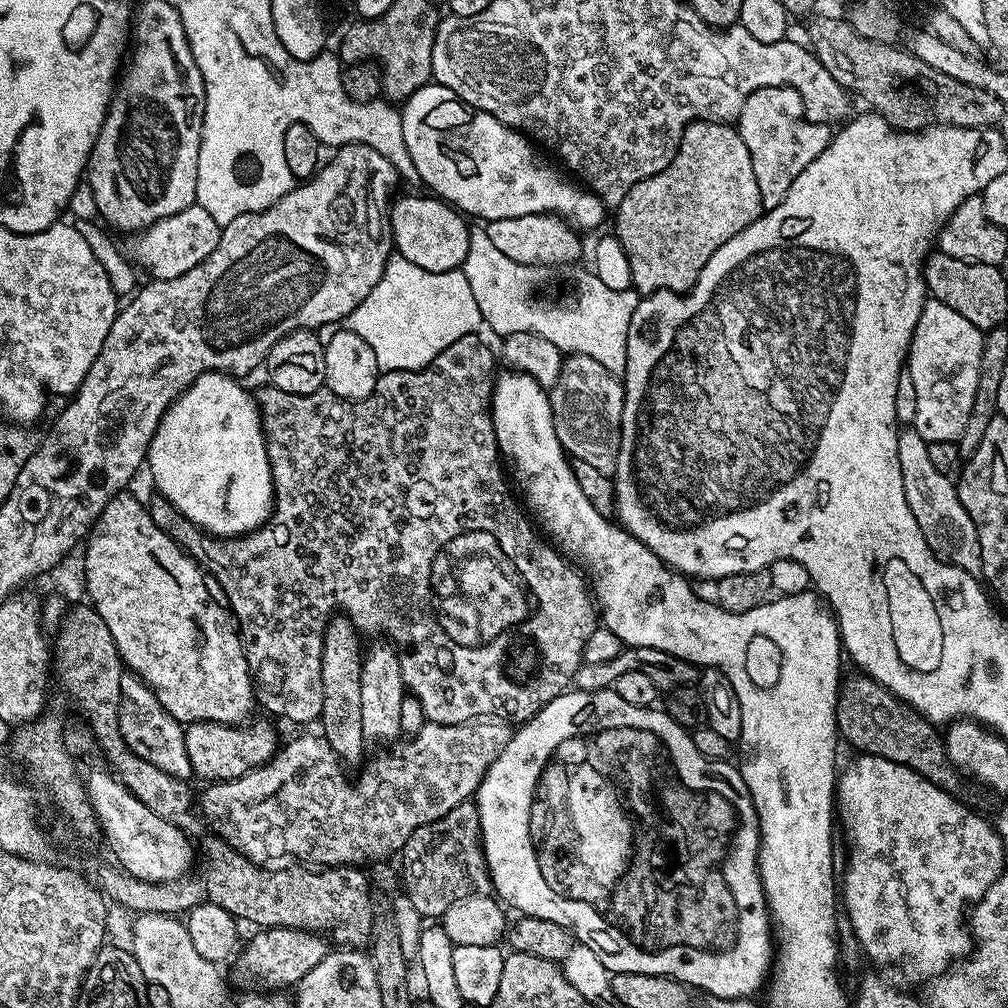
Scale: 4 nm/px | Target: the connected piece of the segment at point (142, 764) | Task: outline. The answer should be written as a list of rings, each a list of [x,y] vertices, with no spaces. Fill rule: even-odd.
[[[84,604],[78,605],[73,612],[72,609],[65,611],[64,618],[58,625],[60,633],[56,636],[56,646],[54,642],[54,660],[55,663],[56,660],[60,663],[60,680],[76,699],[81,714],[88,719],[88,724],[108,759],[107,767],[116,779],[122,781],[125,788],[131,788],[143,804],[150,806],[150,810],[158,814],[158,818],[166,818],[166,822],[179,828],[191,829],[197,813],[194,811],[194,792],[192,796],[188,789],[189,781],[170,778],[170,774],[158,770],[158,766],[150,766],[146,758],[138,758],[138,754],[134,754],[134,750],[130,750],[130,746],[126,746],[122,738],[118,718],[120,687],[126,669],[118,654],[118,646],[114,646],[110,638],[110,629],[106,627],[106,622],[102,622],[95,608]]]

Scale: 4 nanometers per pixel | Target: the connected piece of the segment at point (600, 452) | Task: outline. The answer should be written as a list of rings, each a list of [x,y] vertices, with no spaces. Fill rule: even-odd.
[[[574,352],[563,357],[558,382],[548,392],[548,401],[554,418],[554,434],[558,434],[565,453],[572,460],[590,462],[597,470],[615,473],[624,405],[621,377],[594,362],[594,358]]]

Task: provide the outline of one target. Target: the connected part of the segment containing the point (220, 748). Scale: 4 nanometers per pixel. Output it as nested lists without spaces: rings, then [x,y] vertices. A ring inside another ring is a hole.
[[[255,720],[245,724],[194,722],[187,725],[184,737],[193,777],[201,776],[204,782],[227,782],[268,763],[278,751],[276,732],[266,721]]]

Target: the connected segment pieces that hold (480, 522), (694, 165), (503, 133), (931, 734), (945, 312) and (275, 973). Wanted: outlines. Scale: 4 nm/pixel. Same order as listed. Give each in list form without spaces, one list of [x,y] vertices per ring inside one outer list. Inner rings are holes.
[[[473,334],[471,336],[458,338],[458,342],[446,346],[446,350],[442,350],[442,354],[438,354],[438,358],[434,358],[425,368],[419,368],[416,372],[384,372],[383,374],[377,375],[374,390],[365,398],[365,400],[343,400],[342,398],[338,398],[338,394],[329,392],[327,387],[322,387],[314,394],[306,394],[305,396],[286,394],[286,390],[278,390],[271,386],[264,386],[264,389],[262,389],[260,393],[257,391],[254,399],[260,409],[260,420],[264,423],[264,440],[268,444],[268,461],[272,467],[272,494],[274,503],[272,505],[272,515],[268,517],[268,522],[263,524],[261,528],[257,528],[255,532],[247,532],[244,536],[209,536],[207,532],[197,528],[195,524],[191,524],[172,504],[159,502],[160,504],[151,505],[150,511],[152,513],[152,520],[156,525],[159,526],[162,531],[167,532],[168,537],[170,537],[178,547],[184,549],[184,551],[200,565],[201,569],[203,569],[211,579],[212,576],[216,579],[217,585],[215,584],[215,587],[217,589],[220,587],[221,590],[224,591],[225,597],[223,596],[223,599],[226,601],[227,607],[230,609],[231,615],[238,625],[240,639],[244,646],[244,657],[248,659],[248,669],[252,675],[254,700],[259,707],[261,704],[266,711],[273,712],[274,715],[281,716],[284,720],[293,720],[296,724],[308,724],[311,720],[312,722],[319,721],[323,704],[323,686],[320,681],[320,655],[323,652],[324,632],[327,629],[330,617],[337,611],[335,608],[341,608],[339,611],[346,614],[358,633],[381,632],[381,634],[384,635],[381,637],[391,641],[396,649],[398,666],[402,672],[405,689],[407,689],[411,695],[416,696],[418,702],[422,702],[422,710],[426,714],[428,721],[433,724],[465,724],[468,720],[479,720],[481,718],[499,718],[505,722],[513,722],[512,720],[516,720],[515,722],[523,722],[529,720],[538,710],[542,710],[542,706],[546,706],[546,702],[550,702],[555,696],[560,695],[561,692],[565,691],[565,689],[575,681],[576,672],[579,670],[580,665],[584,663],[586,638],[590,638],[590,634],[594,634],[594,630],[598,626],[598,608],[594,603],[593,597],[590,595],[590,588],[586,583],[585,577],[581,575],[581,573],[577,571],[577,569],[573,567],[573,565],[569,563],[569,561],[565,559],[565,557],[561,555],[561,553],[557,551],[557,549],[553,547],[539,531],[536,533],[535,530],[532,529],[533,521],[526,515],[525,509],[518,503],[517,497],[510,487],[509,477],[502,467],[502,457],[500,455],[500,448],[496,445],[494,422],[492,421],[492,385],[495,384],[498,375],[498,367],[496,368],[498,356],[494,351],[494,348],[491,348],[482,337],[483,335]],[[458,532],[460,532],[460,536],[458,536],[456,544],[452,546],[452,550],[446,550],[444,556],[438,560],[438,558],[434,556],[434,552],[438,550],[438,546],[440,546],[442,542],[446,542],[448,538],[452,538],[454,534],[458,534]]]
[[[696,120],[689,124],[670,166],[638,182],[614,210],[614,235],[626,252],[626,262],[630,262],[632,287],[641,294],[687,293],[696,285],[702,266],[710,262],[710,254],[730,242],[734,234],[746,230],[764,211],[758,181],[754,179],[754,166],[750,163],[750,150],[746,150],[746,142],[742,142],[739,131],[731,123],[718,120]]]
[[[435,82],[421,83],[412,97],[403,101],[400,117],[402,138],[406,138],[406,150],[410,150],[412,166],[418,170],[420,180],[428,183],[433,188],[429,189],[439,199],[461,213],[469,217],[481,216],[481,221],[487,222],[498,218],[522,218],[522,214],[550,212],[565,217],[577,230],[596,228],[603,222],[606,209],[594,193],[579,183],[571,184],[567,175],[559,176],[546,161],[539,160],[533,141],[523,132],[506,127],[498,122],[498,118],[458,99],[454,90]]]
[[[856,674],[853,680],[845,679],[840,689],[840,697],[836,700],[836,727],[839,735],[844,736],[853,744],[860,748],[861,753],[881,756],[887,760],[893,760],[899,764],[904,764],[907,768],[913,770],[932,784],[937,784],[939,788],[945,788],[946,791],[953,794],[959,793],[959,788],[966,783],[965,777],[948,760],[948,750],[943,739],[936,737],[937,729],[929,724],[926,717],[921,716],[908,707],[904,701],[890,690],[886,690],[879,682],[872,680],[869,676]]]
[[[925,299],[922,316],[912,335],[912,345],[908,347],[906,370],[914,378],[914,391],[918,393],[918,414],[914,429],[928,444],[934,442],[959,441],[962,430],[970,418],[970,406],[974,406],[974,394],[978,390],[978,366],[982,358],[985,333],[974,326],[958,310],[950,310],[942,302]]]
[[[260,928],[253,932],[256,933],[249,938],[248,945],[239,949],[240,957],[239,952],[235,957],[236,972],[246,983],[252,984],[248,986],[261,986],[266,990],[291,989],[330,951],[329,941],[323,935],[307,932],[304,928]]]

